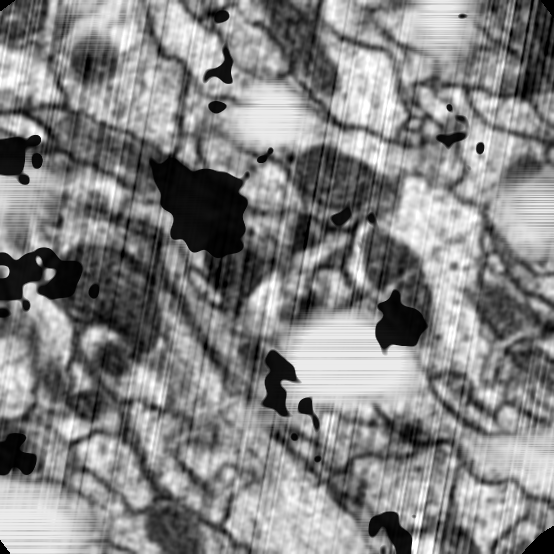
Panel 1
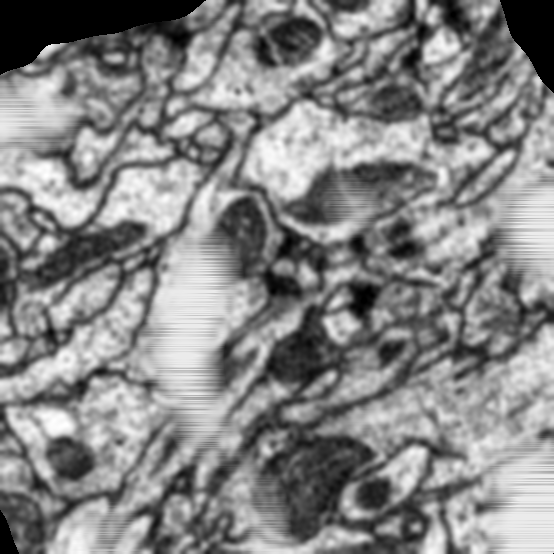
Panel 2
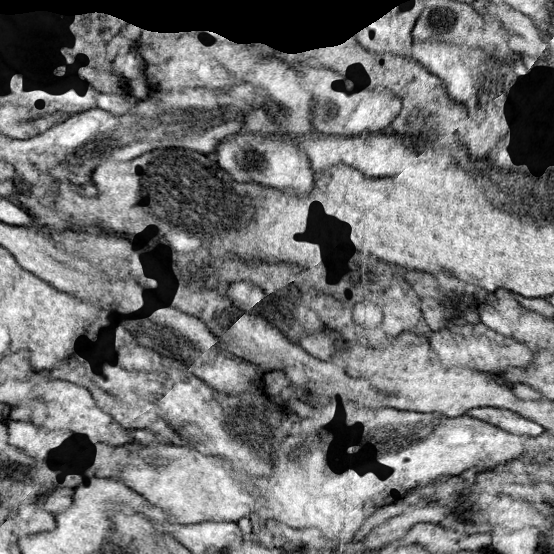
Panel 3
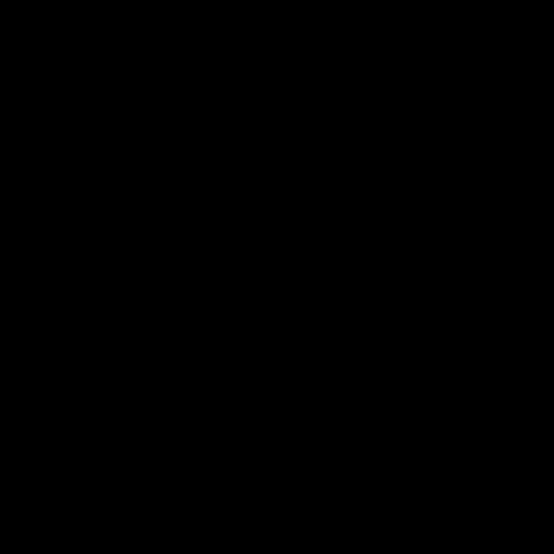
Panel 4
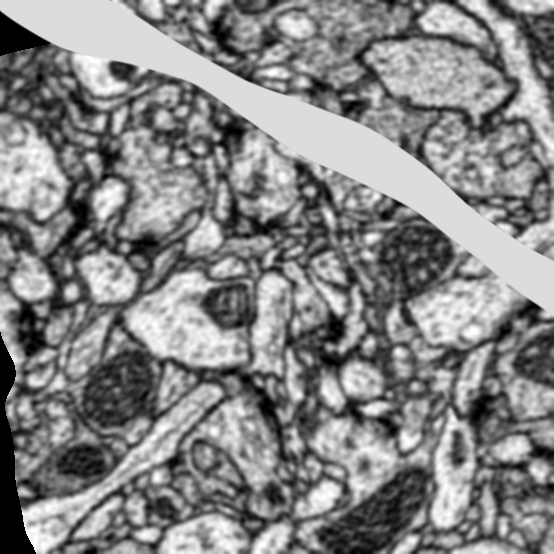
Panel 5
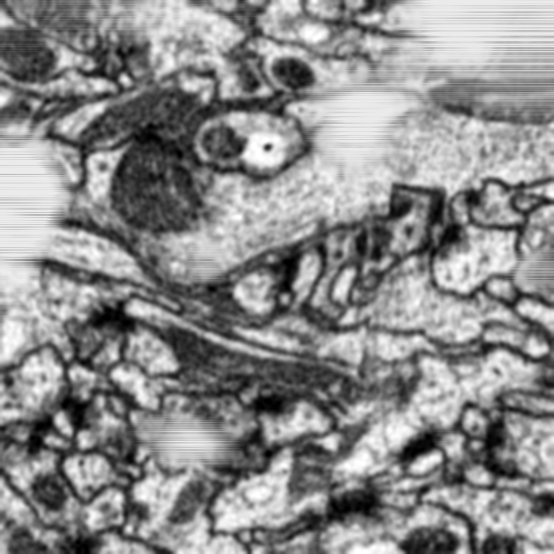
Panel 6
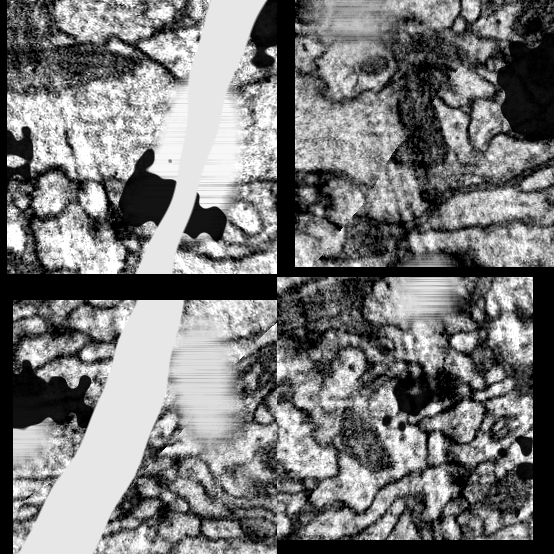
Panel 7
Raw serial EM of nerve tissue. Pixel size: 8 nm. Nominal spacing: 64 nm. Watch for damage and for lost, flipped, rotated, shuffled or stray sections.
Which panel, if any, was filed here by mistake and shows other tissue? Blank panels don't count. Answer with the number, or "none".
5

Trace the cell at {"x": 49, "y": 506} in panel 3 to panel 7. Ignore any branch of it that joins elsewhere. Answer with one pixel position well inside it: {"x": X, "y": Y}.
{"x": 455, "y": 507}

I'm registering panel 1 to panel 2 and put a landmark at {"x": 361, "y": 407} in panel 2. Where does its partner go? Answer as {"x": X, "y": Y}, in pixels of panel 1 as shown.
{"x": 192, "y": 331}

